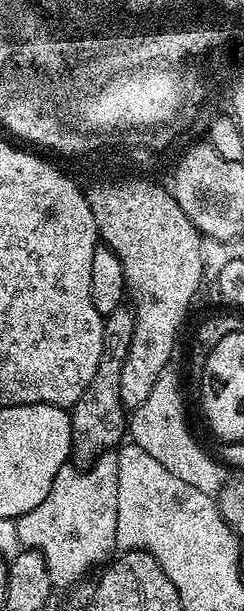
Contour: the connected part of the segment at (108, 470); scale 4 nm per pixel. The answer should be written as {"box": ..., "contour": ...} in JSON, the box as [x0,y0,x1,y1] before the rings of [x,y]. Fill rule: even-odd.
{"box":[16,451,118,588],"contour":[[[114,451],[101,454],[87,469],[65,463],[56,473],[46,499],[16,519],[22,547],[40,551],[47,560],[48,575],[57,588],[71,585],[87,570],[112,557],[117,544],[117,523],[118,458]]]}

